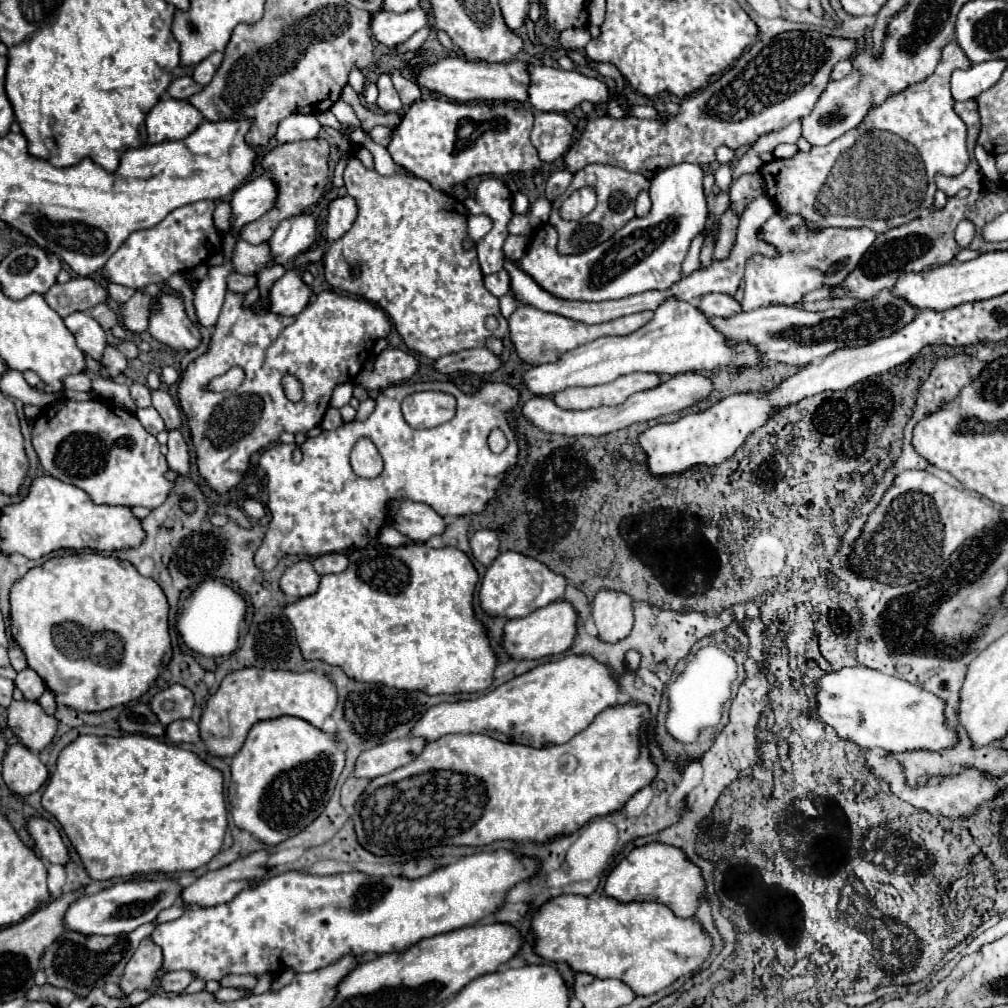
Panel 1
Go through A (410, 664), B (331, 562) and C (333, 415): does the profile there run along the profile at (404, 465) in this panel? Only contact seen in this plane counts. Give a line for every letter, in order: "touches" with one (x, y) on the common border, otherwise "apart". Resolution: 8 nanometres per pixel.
A: touches (361, 546)
B: touches (329, 552)
C: touches (335, 428)

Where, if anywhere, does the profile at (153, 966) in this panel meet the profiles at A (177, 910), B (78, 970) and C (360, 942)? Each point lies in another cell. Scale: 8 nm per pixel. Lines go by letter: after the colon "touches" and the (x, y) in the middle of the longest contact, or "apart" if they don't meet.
A: apart
B: touches (131, 956)
C: touches (160, 950)

